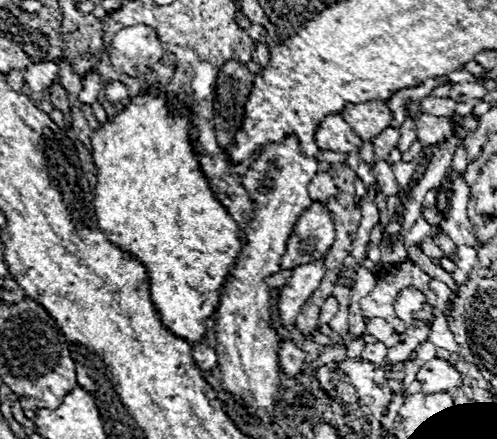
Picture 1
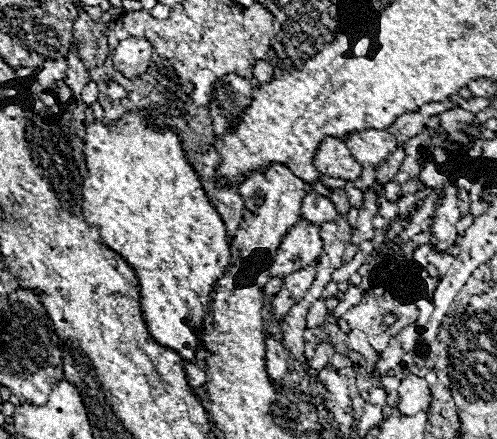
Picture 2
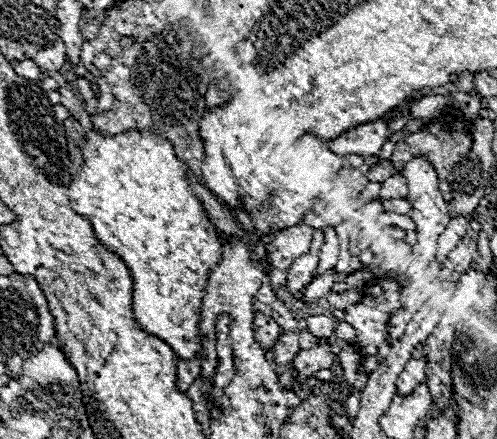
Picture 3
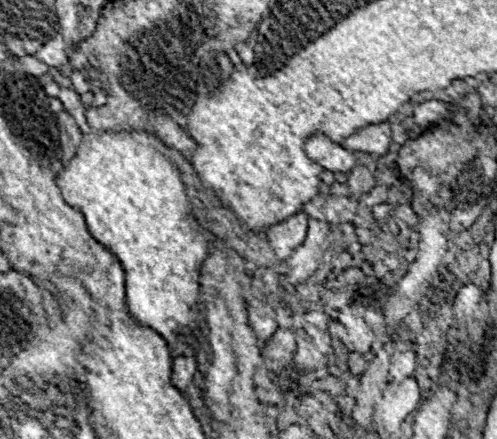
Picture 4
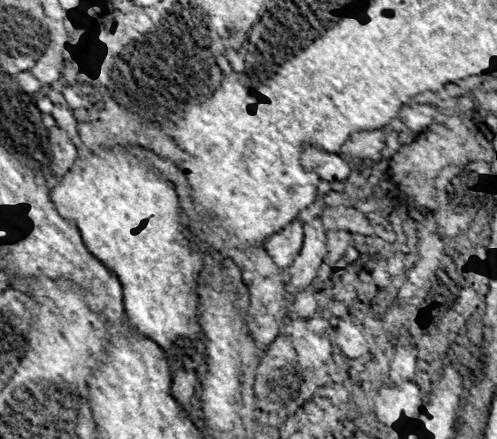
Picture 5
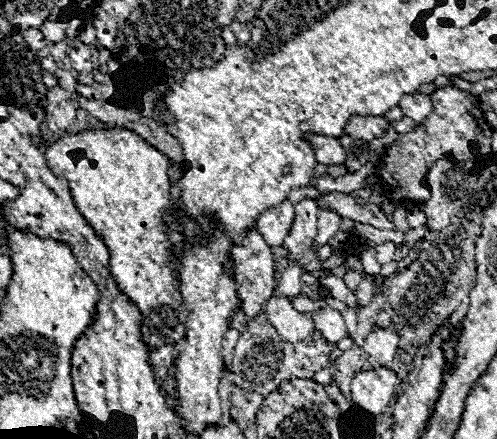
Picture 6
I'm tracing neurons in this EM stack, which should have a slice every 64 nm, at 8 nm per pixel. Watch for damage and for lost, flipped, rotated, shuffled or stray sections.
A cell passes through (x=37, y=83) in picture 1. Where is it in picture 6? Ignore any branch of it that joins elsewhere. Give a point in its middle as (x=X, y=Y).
(x=54, y=31)

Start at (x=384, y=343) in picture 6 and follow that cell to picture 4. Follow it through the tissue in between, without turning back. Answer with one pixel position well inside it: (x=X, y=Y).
(x=403, y=365)

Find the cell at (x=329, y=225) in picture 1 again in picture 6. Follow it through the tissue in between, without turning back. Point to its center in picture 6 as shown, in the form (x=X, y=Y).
(x=274, y=224)

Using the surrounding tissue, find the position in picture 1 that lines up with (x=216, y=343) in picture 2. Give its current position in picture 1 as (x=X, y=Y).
(x=228, y=331)

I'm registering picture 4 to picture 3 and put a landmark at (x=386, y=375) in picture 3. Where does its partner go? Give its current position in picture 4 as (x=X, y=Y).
(x=378, y=373)

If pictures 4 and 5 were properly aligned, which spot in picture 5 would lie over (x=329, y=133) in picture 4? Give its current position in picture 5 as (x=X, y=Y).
(x=323, y=141)

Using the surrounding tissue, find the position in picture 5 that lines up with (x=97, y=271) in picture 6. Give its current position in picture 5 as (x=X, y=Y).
(x=111, y=307)

